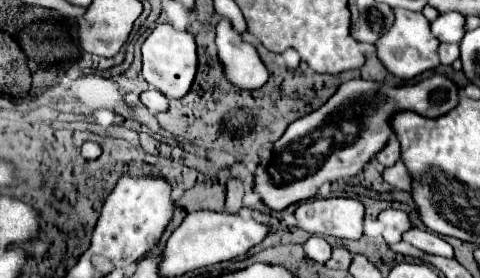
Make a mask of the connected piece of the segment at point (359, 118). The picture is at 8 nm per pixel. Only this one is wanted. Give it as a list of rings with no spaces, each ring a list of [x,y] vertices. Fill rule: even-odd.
[[[432,76],[418,84],[404,84],[398,88],[362,78],[348,80],[340,84],[334,96],[318,110],[290,124],[286,132],[298,132],[298,140],[278,140],[274,144],[274,148],[280,146],[280,150],[274,150],[268,164],[258,166],[254,188],[272,210],[284,210],[290,204],[310,200],[322,184],[350,180],[364,170],[394,134],[390,120],[396,112],[410,110],[420,116],[438,118],[456,108],[456,104],[458,88],[446,76]]]

